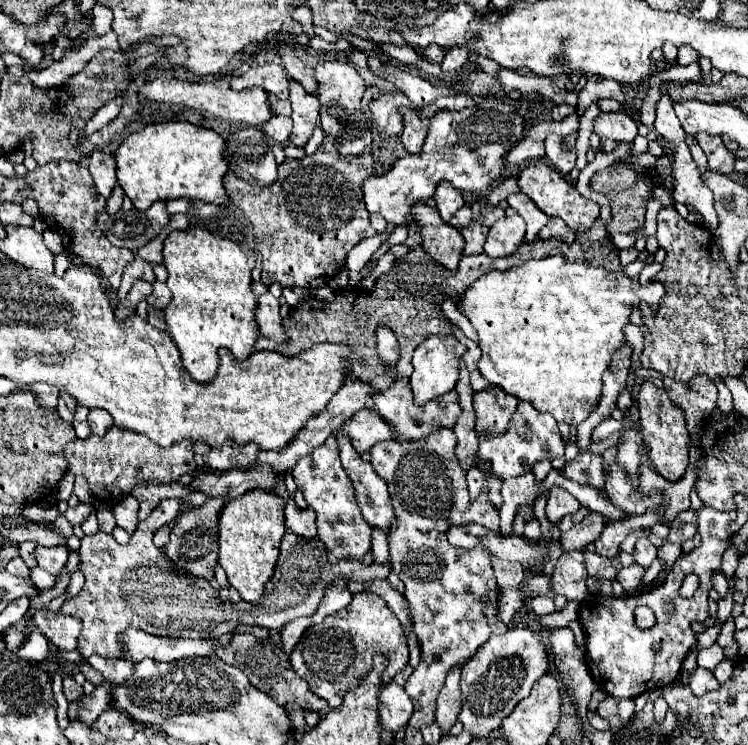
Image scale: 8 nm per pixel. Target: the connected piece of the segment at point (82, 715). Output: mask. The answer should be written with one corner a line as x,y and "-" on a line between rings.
102,682
100,686
96,686
96,690
90,696
84,696
80,702
70,704
68,716
70,718
80,718
86,724
94,724
96,718
106,708
112,708
112,692
108,692
108,688
112,688
112,684
110,682

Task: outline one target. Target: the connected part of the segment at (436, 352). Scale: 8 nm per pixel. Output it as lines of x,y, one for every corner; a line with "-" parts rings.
432,334
422,344
416,346
414,356
412,356
414,372
410,376
410,384
412,384
412,392
414,392
414,402
416,404
422,406
422,404
430,402
432,398
454,390
454,386
458,382
460,358
462,358
464,352
466,352
466,346
462,342
458,342
458,338
454,338
452,334
448,334
448,336

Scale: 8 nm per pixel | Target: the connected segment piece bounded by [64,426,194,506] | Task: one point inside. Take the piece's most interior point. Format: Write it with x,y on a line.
114,464

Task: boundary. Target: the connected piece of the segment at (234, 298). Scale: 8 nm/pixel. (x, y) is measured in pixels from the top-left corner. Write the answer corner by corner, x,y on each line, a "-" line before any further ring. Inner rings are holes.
190,228
186,232
170,232
164,240
164,266
168,270
168,288
172,292
172,300
164,308
164,320
172,340
176,342
184,368
196,382
208,382
214,378
218,368
218,348
228,348
236,360
244,360
254,350
254,342
258,336
258,324
254,316
256,298
250,290
252,278
250,272
254,268
254,250
248,246
240,246
232,240
224,240
220,236
212,236
206,228

